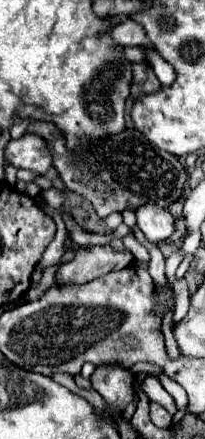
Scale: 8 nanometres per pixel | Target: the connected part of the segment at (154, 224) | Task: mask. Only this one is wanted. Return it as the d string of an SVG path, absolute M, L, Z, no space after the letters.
M145 205L145 207L137 209L137 227L143 231L147 241L151 241L155 245L159 245L159 243L171 245L171 235L175 233L175 217L167 209L161 209L157 205Z

